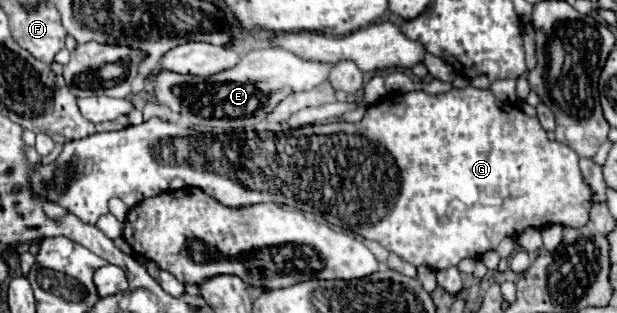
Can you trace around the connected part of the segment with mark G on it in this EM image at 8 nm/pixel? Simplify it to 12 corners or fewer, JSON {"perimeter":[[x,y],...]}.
{"perimeter":[[487,89],[357,123],[93,133],[31,185],[83,223],[181,177],[433,271],[589,221],[579,155]]}

